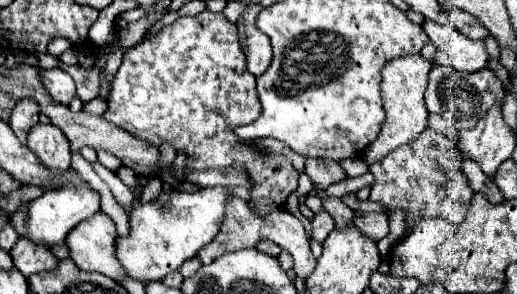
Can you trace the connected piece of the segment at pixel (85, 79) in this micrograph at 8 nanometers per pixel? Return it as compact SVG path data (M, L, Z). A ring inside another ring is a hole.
M58 57L57 59L59 61L58 67L67 72L75 81L77 95L82 100L83 104L98 96L100 82L98 69L95 66L89 69L85 69L78 65L66 65L61 62Z

